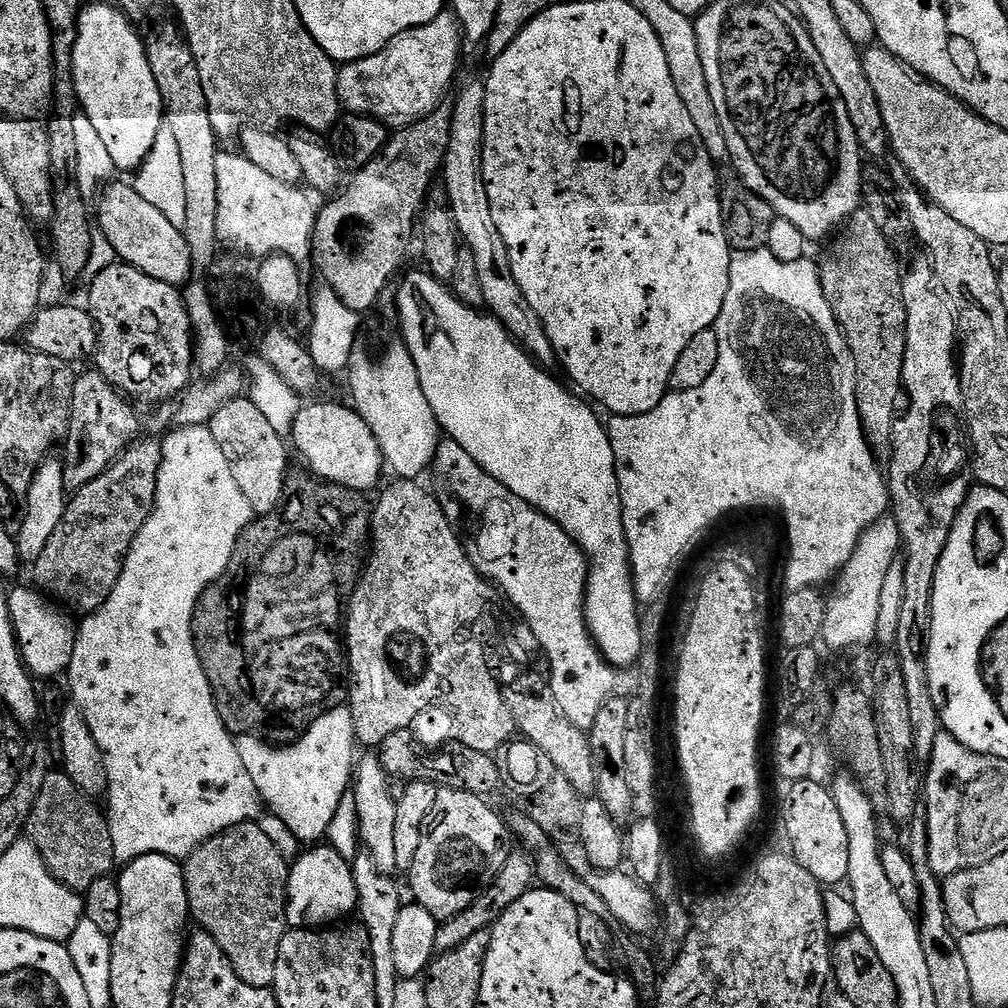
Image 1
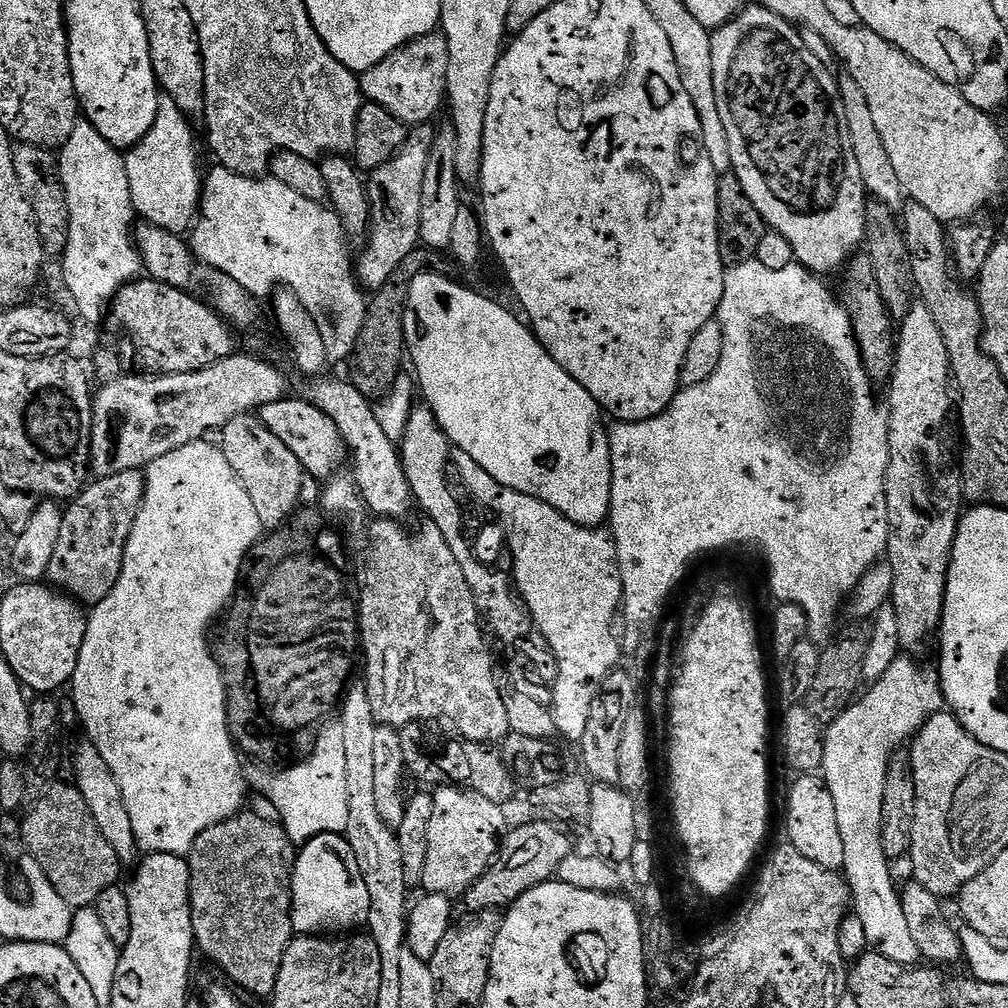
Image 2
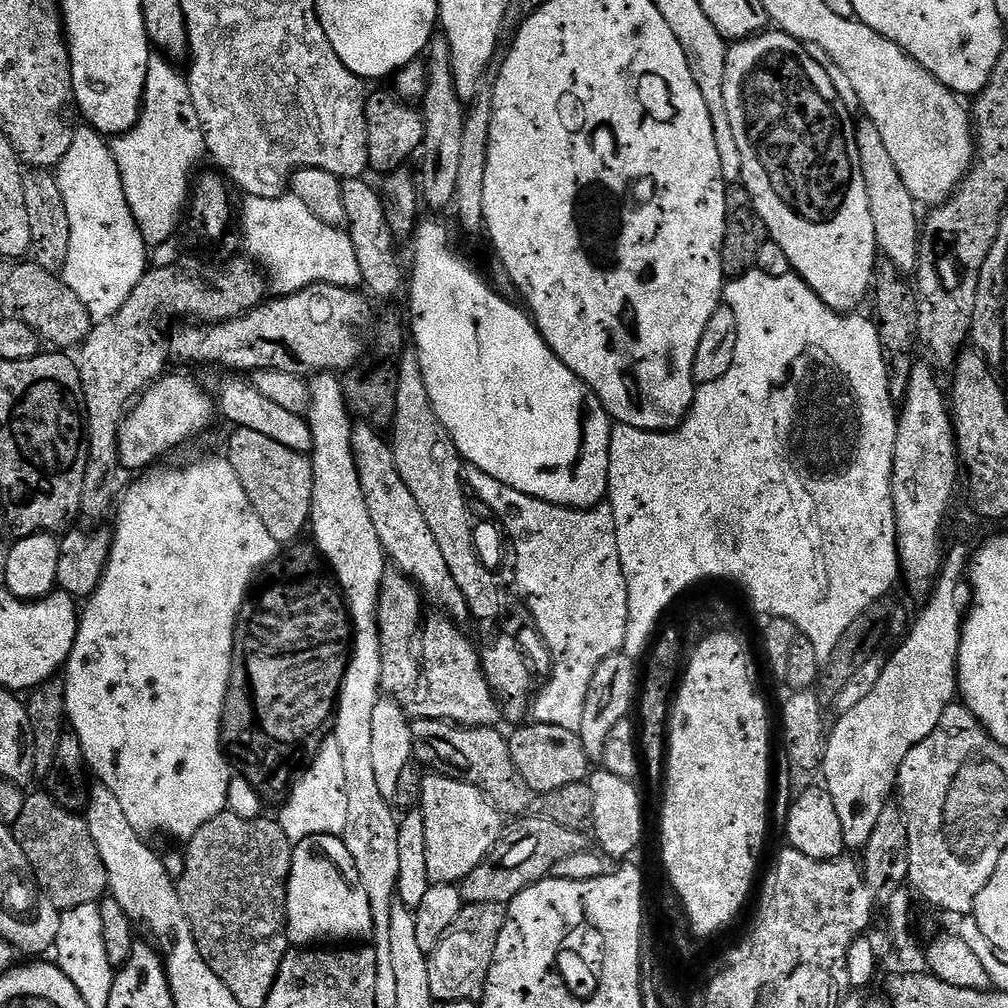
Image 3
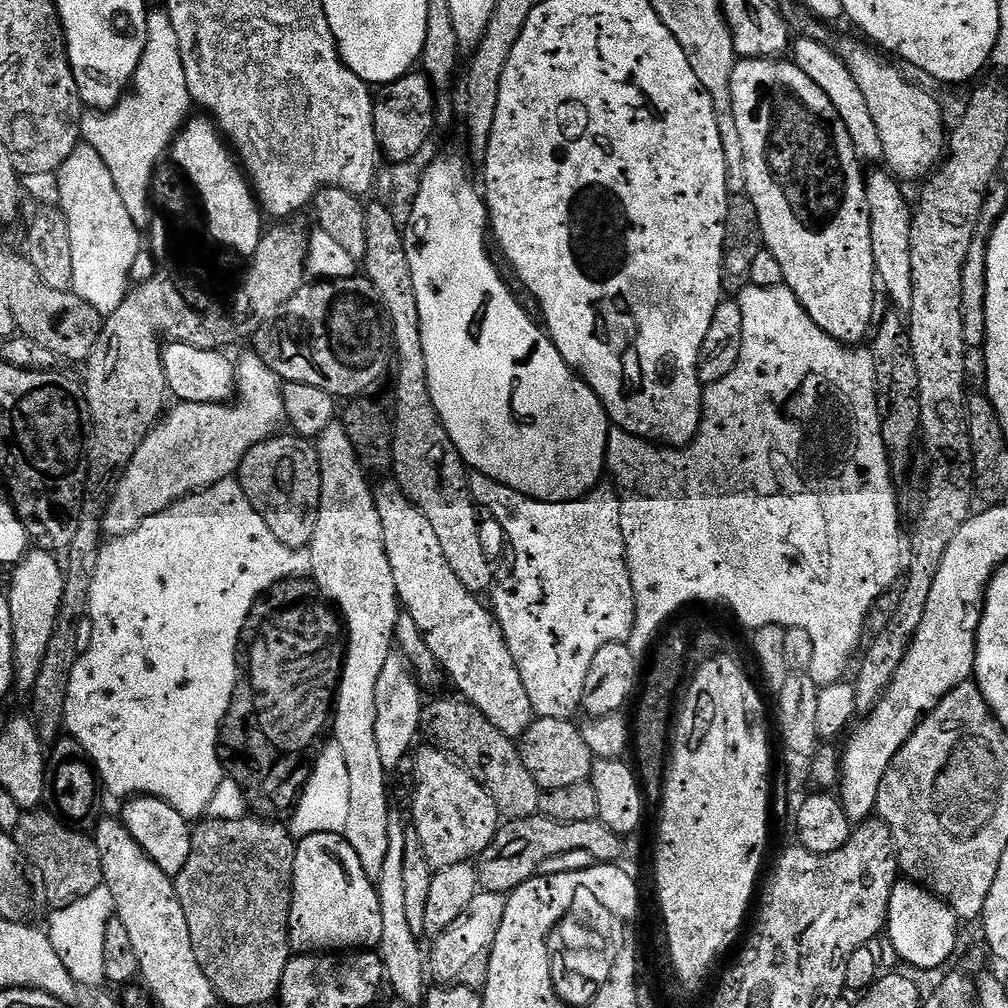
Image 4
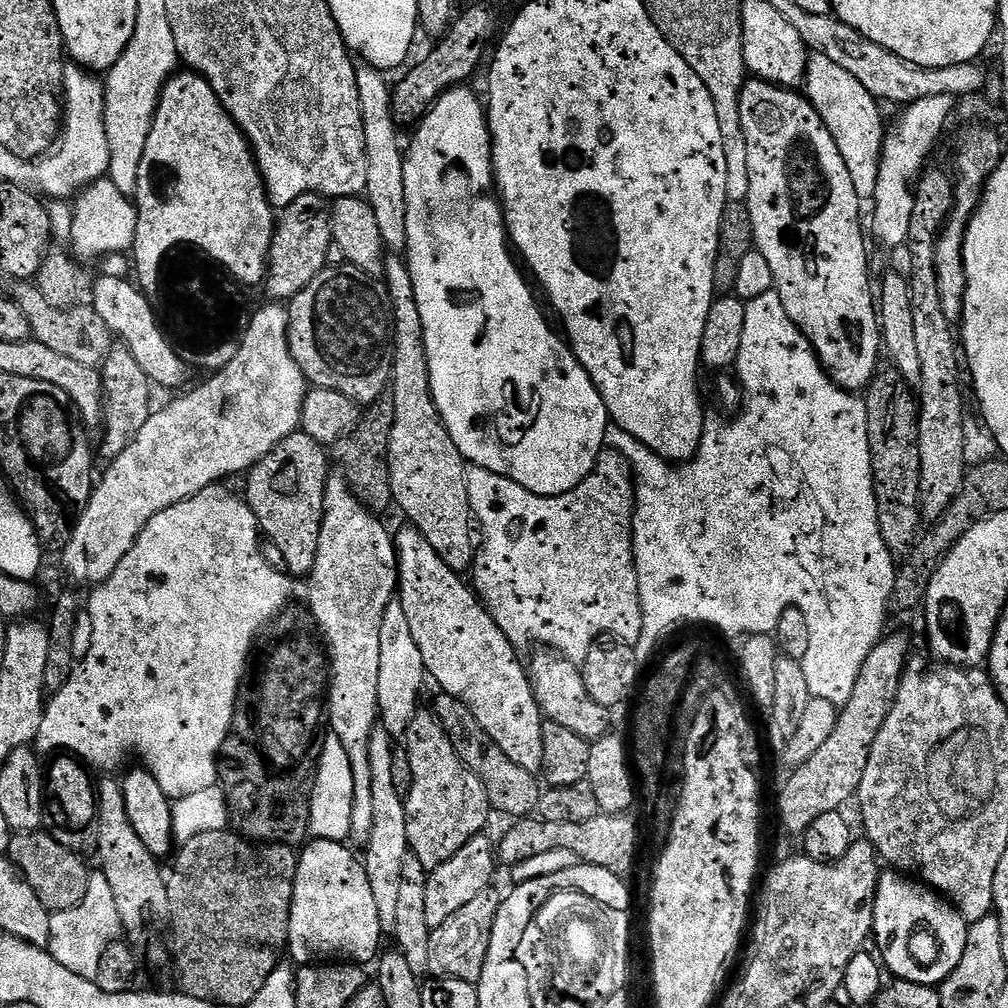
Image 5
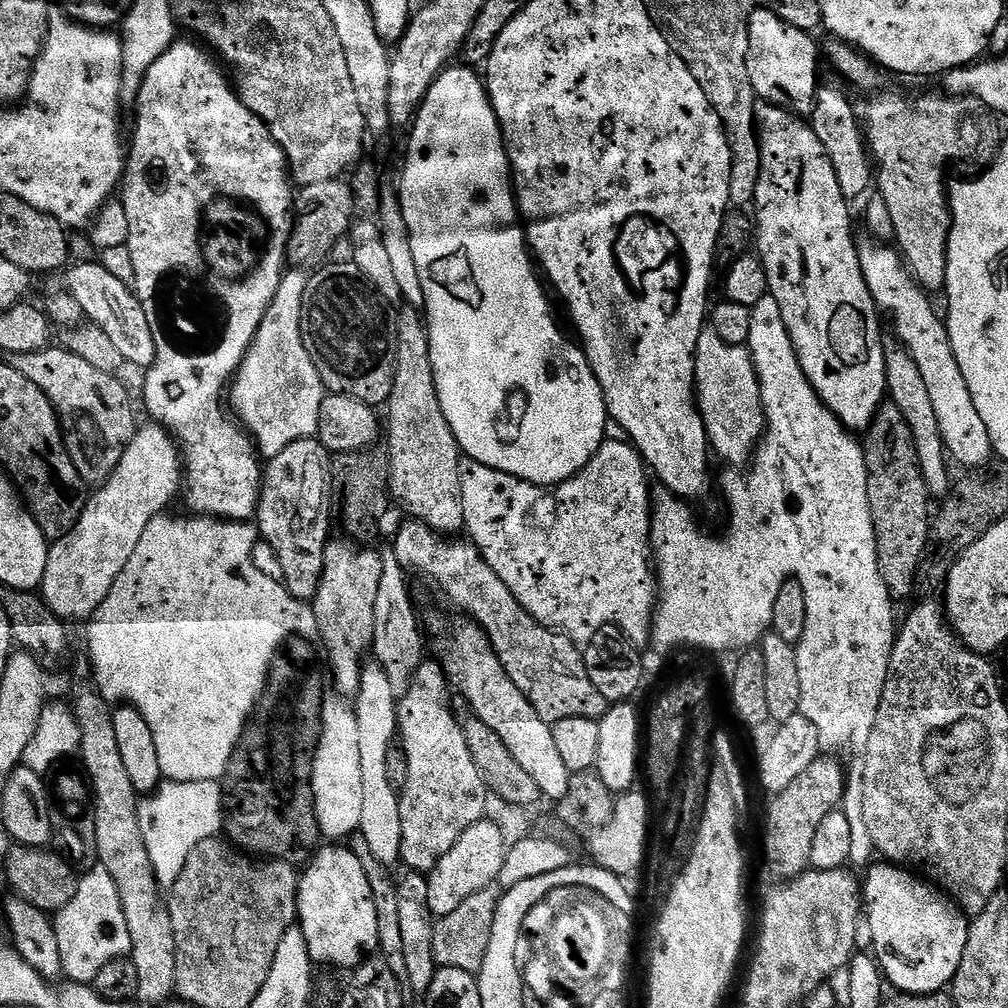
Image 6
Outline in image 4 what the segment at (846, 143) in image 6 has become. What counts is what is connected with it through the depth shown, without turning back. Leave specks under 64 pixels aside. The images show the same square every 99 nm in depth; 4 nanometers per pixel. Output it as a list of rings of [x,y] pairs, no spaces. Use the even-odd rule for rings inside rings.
[[[810,38],[796,39],[792,44],[792,60],[808,78],[814,80],[819,88],[831,100],[831,104],[838,110],[839,116],[846,126],[847,134],[854,144],[855,154],[859,159],[868,162],[879,163],[884,156],[882,140],[878,135],[878,128],[871,117],[870,108],[866,103],[866,96],[862,94],[858,84],[850,74],[849,68],[844,64],[839,53],[824,46],[822,43]]]

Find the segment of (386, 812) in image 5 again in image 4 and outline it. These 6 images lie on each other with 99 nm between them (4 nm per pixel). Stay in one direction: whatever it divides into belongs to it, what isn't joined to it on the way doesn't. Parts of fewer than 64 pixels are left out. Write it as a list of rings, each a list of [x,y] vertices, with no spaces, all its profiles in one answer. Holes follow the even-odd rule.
[[[396,814],[390,815],[390,847],[386,850],[386,862],[382,865],[382,874],[374,881],[378,902],[382,906],[382,938],[378,955],[384,962],[384,974],[387,983],[392,983],[392,988],[396,991],[395,997],[406,1006],[412,1004],[423,1005],[426,1000],[426,987],[424,988],[424,976],[426,980],[426,952],[420,949],[421,941],[410,930],[410,922],[406,918],[406,906],[404,905],[404,868],[402,861],[406,859],[406,824],[399,820]]]

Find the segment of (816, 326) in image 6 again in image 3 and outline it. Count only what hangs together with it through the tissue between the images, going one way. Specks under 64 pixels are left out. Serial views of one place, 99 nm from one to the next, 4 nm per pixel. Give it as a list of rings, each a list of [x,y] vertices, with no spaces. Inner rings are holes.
[[[765,30],[756,33],[754,36],[748,37],[746,40],[737,40],[729,47],[726,54],[726,62],[724,66],[724,81],[722,82],[722,98],[726,102],[726,118],[730,118],[730,130],[734,130],[734,142],[738,142],[738,154],[742,156],[742,174],[740,180],[742,181],[742,187],[748,191],[750,198],[754,202],[754,206],[758,210],[758,214],[762,218],[762,222],[766,226],[771,243],[782,246],[782,254],[786,254],[788,259],[788,267],[795,275],[800,276],[806,282],[806,286],[810,286],[810,290],[814,290],[814,294],[818,294],[818,298],[822,298],[822,302],[826,302],[828,308],[832,308],[834,311],[841,314],[851,313],[860,303],[865,303],[866,297],[869,295],[872,286],[872,273],[875,272],[878,263],[878,249],[876,247],[876,235],[874,234],[874,218],[870,218],[870,201],[866,199],[866,186],[862,186],[862,174],[860,168],[856,165],[856,145],[854,143],[854,128],[850,123],[848,125],[848,119],[850,119],[850,113],[844,108],[843,102],[840,101],[838,94],[835,92],[834,82],[828,77],[827,69],[825,65],[815,60],[817,57],[813,55],[811,51],[805,45],[801,44],[799,40],[795,40],[793,36],[787,36],[785,32],[779,30]]]

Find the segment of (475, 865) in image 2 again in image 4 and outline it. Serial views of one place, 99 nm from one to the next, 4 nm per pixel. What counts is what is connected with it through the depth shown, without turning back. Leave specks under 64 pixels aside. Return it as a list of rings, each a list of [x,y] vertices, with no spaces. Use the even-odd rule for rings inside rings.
[[[435,746],[415,753],[416,792],[412,795],[411,827],[422,842],[422,850],[434,870],[475,861],[492,844],[502,817],[494,798],[486,794],[465,768]]]

